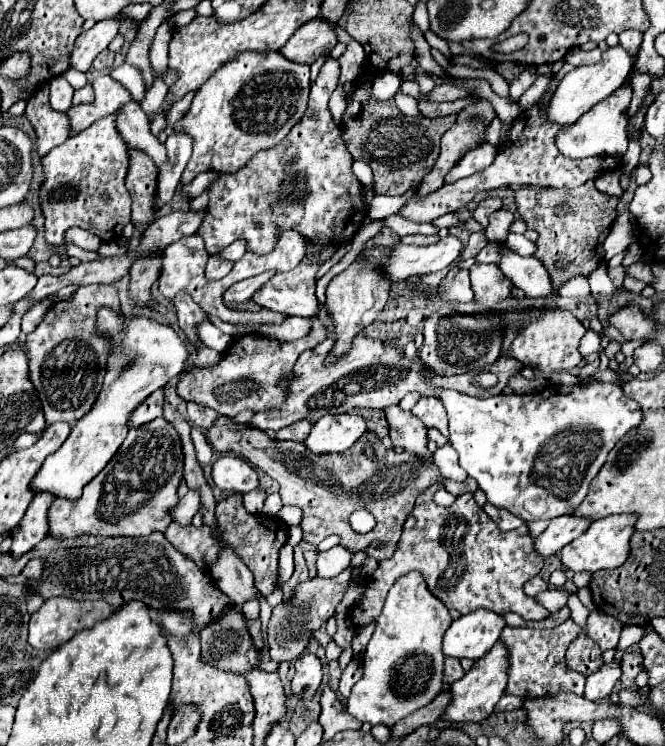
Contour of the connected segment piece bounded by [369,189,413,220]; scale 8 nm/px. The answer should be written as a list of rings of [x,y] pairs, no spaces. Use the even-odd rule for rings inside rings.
[[[413,189],[396,197],[375,195],[372,206],[369,208],[369,217],[373,220],[381,220],[399,212],[405,206],[409,197],[411,197],[411,193],[413,193]]]

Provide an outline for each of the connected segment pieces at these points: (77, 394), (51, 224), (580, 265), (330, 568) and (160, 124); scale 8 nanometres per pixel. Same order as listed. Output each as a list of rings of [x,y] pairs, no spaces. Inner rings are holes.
[[[83,285],[73,297],[53,301],[43,321],[25,339],[29,379],[37,389],[47,423],[75,423],[93,407],[97,399],[111,351],[111,343],[95,331],[95,311],[101,305],[119,309],[117,289],[111,285]]]
[[[107,115],[95,121],[43,157],[47,175],[41,185],[45,239],[55,247],[63,243],[63,233],[75,225],[95,233],[101,241],[119,241],[123,227],[131,221],[131,197],[125,189],[129,149],[115,127],[115,119],[117,115]]]
[[[591,181],[575,189],[521,189],[515,193],[515,201],[517,211],[527,223],[527,227],[539,233],[535,257],[539,257],[545,267],[555,275],[555,287],[579,273],[589,275],[597,267],[597,263],[603,261],[603,241],[615,217],[615,207],[619,203],[617,197],[597,191],[595,183]],[[561,259],[567,259],[565,269],[557,267]]]
[[[335,545],[327,551],[321,551],[317,557],[317,575],[319,577],[339,575],[347,567],[347,563],[351,563],[351,557],[353,557],[353,553],[341,545]]]
[[[155,74],[155,81],[145,93],[140,105],[143,111],[150,119],[150,129],[153,135],[159,135],[159,131],[165,127],[165,118],[162,114],[161,107],[167,95],[168,87],[165,85],[162,75]]]

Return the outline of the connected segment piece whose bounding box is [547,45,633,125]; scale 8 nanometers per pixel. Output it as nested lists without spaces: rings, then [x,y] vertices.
[[[617,45],[617,47],[609,47],[597,65],[587,65],[587,67],[579,67],[579,69],[569,71],[559,81],[559,87],[555,89],[555,93],[547,105],[547,121],[553,121],[557,125],[575,123],[575,119],[579,119],[579,115],[583,115],[595,103],[599,103],[601,99],[611,95],[627,79],[631,69],[633,69],[631,55],[621,45]]]

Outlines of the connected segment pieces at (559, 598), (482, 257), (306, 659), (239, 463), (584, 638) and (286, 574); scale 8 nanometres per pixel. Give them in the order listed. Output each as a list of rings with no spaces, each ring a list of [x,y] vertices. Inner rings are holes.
[[[547,589],[547,591],[543,591],[543,593],[539,593],[535,599],[549,611],[549,613],[555,613],[555,611],[559,611],[561,607],[565,607],[567,605],[567,599],[569,599],[569,591],[565,591],[565,589]]]
[[[487,243],[477,255],[477,263],[499,263],[497,243]]]
[[[303,653],[295,661],[295,677],[291,679],[291,691],[299,699],[311,699],[323,679],[323,665],[317,655]]]
[[[223,455],[213,465],[213,481],[219,489],[231,491],[231,493],[245,493],[259,487],[255,469],[237,455]]]
[[[584,633],[567,649],[567,665],[583,675],[591,675],[601,667],[601,649]]]
[[[287,543],[279,553],[279,583],[285,583],[293,573],[293,547]]]

